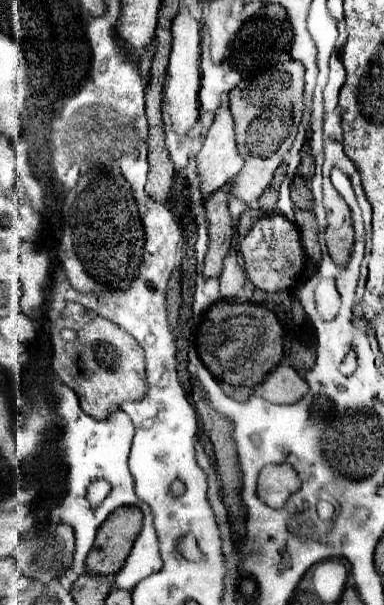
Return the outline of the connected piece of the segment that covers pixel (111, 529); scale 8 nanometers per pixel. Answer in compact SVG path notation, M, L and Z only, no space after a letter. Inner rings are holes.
M120 507L116 509L98 529L96 533L96 541L94 541L94 547L92 551L88 553L88 559L86 559L86 573L92 571L92 575L116 575L122 567L124 567L124 561L134 545L134 539L136 535L140 533L140 527L142 527L142 513L138 507Z

